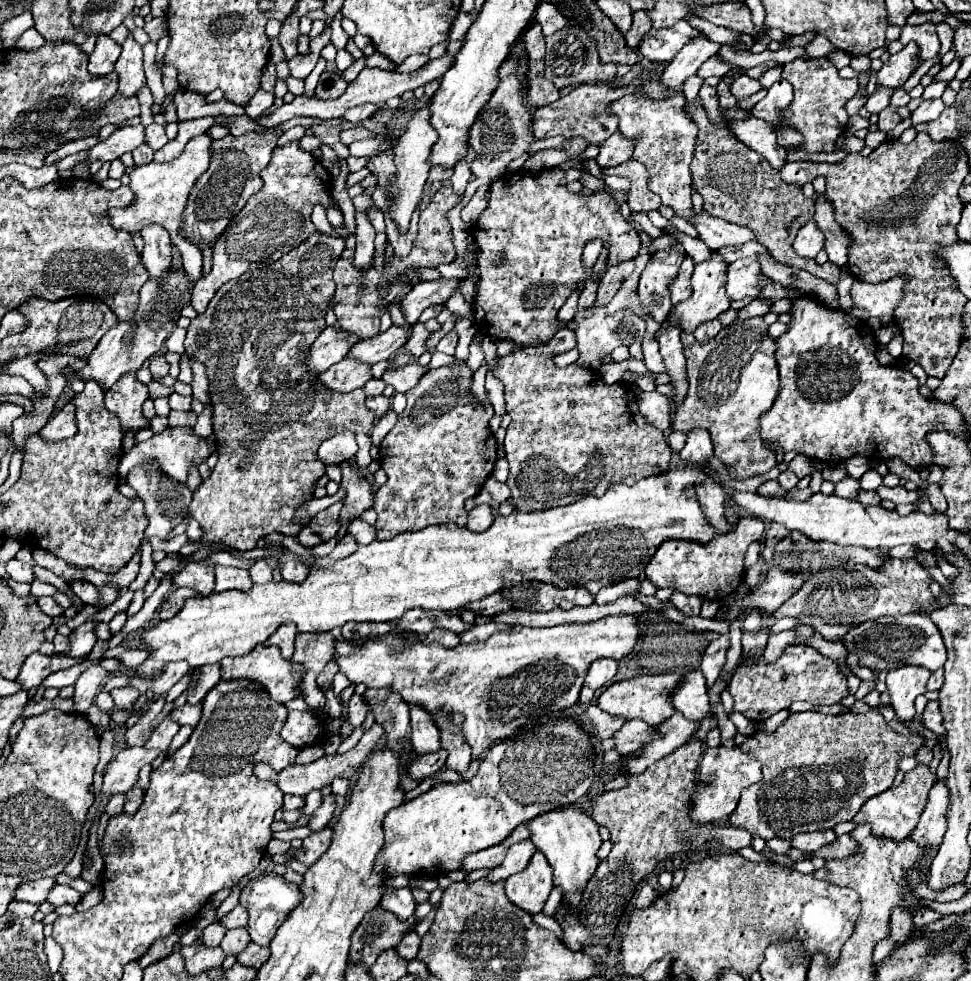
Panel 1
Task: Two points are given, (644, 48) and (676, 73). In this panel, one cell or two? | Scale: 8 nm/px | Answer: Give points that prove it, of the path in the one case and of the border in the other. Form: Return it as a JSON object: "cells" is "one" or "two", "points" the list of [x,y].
{"cells":"two","points":[[668,63],[671,63],[675,59],[675,56],[688,43],[690,43],[691,40],[697,39],[699,36],[704,36]]}

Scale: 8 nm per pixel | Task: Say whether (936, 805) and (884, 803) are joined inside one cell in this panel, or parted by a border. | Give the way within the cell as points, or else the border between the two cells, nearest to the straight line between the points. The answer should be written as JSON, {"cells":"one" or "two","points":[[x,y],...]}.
{"cells":"two","points":[[912,835],[912,831],[919,823],[923,810],[927,805],[929,792],[938,780]]}

